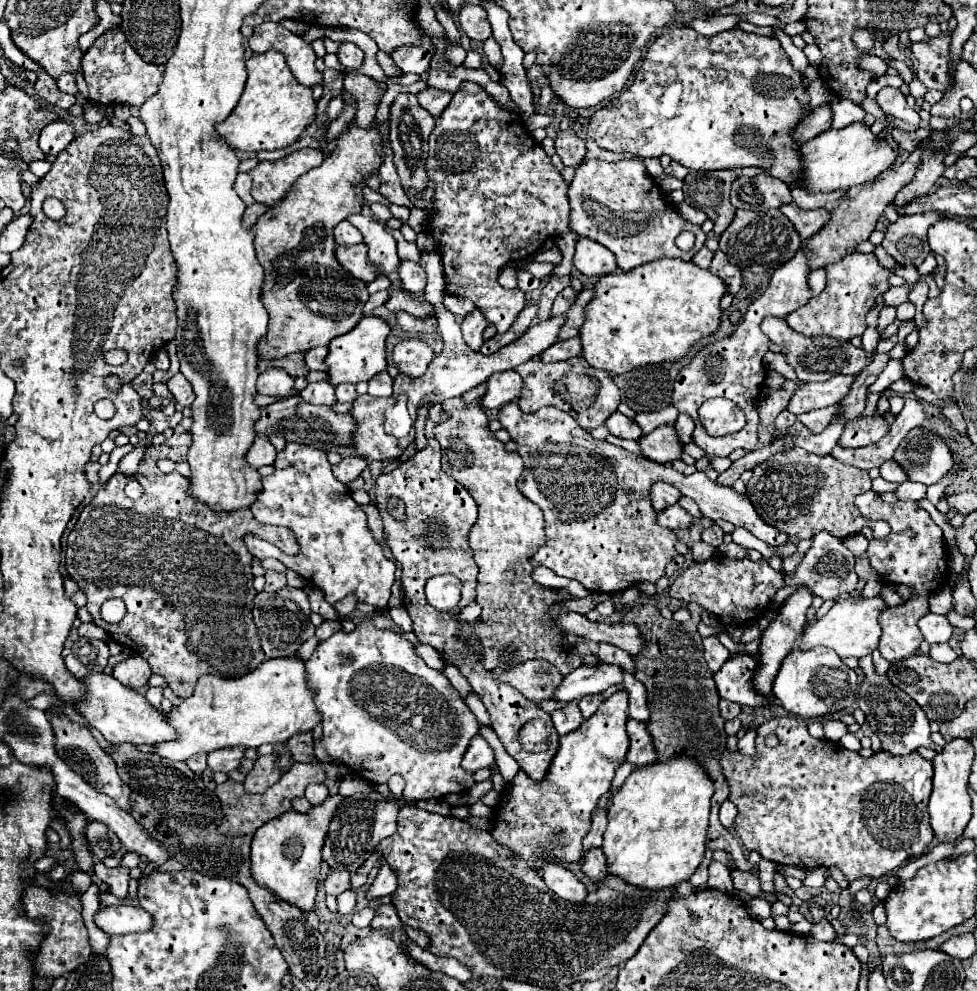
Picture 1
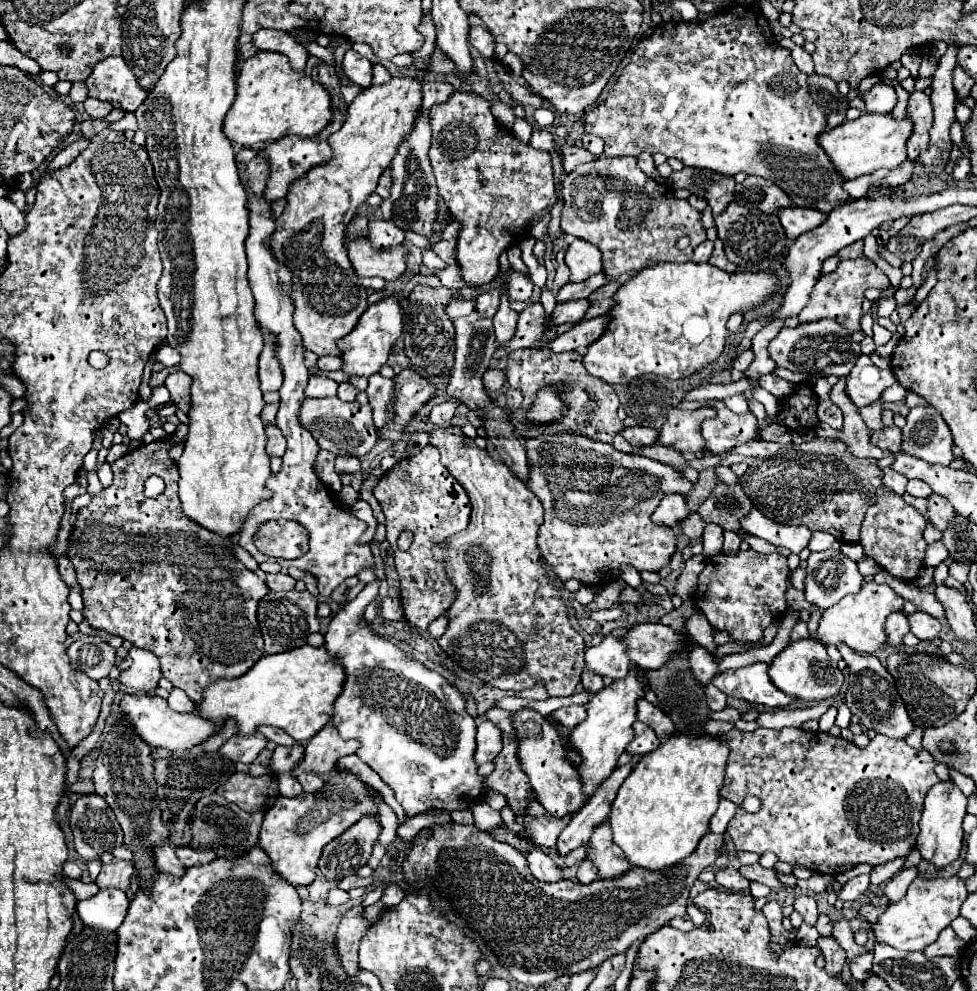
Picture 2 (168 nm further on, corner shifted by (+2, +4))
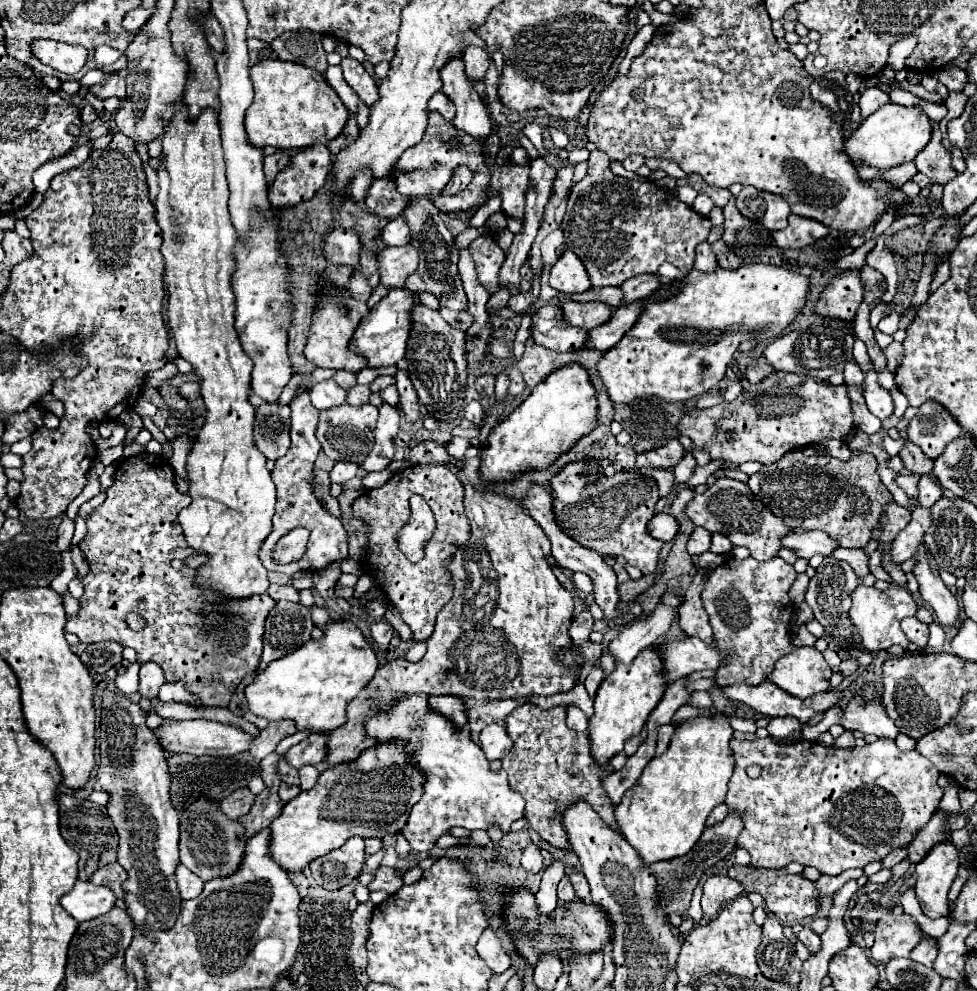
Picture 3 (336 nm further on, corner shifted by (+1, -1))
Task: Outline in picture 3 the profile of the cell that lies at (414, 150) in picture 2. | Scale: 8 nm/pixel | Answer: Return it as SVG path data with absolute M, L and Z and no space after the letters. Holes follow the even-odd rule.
M418 196L418 198L410 198L410 202L406 204L404 212L400 214L412 232L412 240L410 244L418 250L420 256L420 264L416 268L416 272L412 272L406 278L406 288L410 292L432 292L438 298L442 294L450 294L450 284L454 284L454 276L456 276L456 264L458 264L458 250L454 246L454 236L450 234L450 230L444 226L442 218L440 218L440 210L434 206L434 202L428 196Z

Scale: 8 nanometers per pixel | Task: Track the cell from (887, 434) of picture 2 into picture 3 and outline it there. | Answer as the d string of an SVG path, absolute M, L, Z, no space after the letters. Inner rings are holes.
M910 440L904 442L900 454L898 454L904 462L904 468L914 472L914 474L930 474L932 472L932 460L928 460L924 456L924 452L920 452L920 448L916 448L916 444L912 444Z

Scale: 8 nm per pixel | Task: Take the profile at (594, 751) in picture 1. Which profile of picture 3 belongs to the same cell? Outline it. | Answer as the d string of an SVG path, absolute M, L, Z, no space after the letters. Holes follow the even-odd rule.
M646 648L636 656L636 660L632 660L632 664L628 664L628 668L620 668L620 664L616 664L616 670L600 684L594 698L594 714L588 722L590 750L598 766L608 766L610 758L624 750L624 742L630 740L636 730L642 730L648 714L660 702L668 682L660 680L660 672L656 672L656 668L660 668L656 652Z

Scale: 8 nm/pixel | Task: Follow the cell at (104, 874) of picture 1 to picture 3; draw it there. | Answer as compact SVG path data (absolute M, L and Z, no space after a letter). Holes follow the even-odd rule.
M112 862L112 864L96 870L94 876L90 878L90 882L98 884L98 886L108 886L112 892L116 892L118 898L124 898L126 896L126 890L122 888L124 878L126 878L124 868L118 862Z

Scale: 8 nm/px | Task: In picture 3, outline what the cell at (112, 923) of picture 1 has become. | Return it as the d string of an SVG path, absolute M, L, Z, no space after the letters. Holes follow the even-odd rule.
M78 880L62 900L62 908L76 918L76 922L88 922L102 914L108 914L116 906L116 896L104 886Z

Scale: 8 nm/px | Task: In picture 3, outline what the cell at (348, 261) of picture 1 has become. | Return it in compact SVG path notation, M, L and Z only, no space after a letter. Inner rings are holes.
M412 244L400 248L384 248L376 254L378 270L380 270L380 284L384 288L402 288L404 280L410 272L416 270L418 252Z

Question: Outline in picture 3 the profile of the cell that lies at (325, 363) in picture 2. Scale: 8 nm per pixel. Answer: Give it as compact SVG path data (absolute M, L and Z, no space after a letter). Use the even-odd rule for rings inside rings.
M336 370L334 376L332 376L332 380L334 380L338 386L342 386L344 390L350 390L350 388L356 384L356 376L354 376L352 372L346 372L346 370Z

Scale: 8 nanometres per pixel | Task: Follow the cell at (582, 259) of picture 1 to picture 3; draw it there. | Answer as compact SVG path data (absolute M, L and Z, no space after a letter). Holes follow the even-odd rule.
M566 250L558 258L558 262L552 266L550 286L564 292L564 294L584 292L584 290L588 290L592 286L582 260L572 250Z

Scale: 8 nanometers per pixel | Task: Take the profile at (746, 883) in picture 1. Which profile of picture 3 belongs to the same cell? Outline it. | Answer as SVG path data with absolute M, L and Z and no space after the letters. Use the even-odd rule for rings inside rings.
M710 876L704 882L704 896L702 896L702 910L706 918L714 918L720 910L720 906L728 900L734 900L736 896L742 896L744 888L740 882L732 880L730 876Z

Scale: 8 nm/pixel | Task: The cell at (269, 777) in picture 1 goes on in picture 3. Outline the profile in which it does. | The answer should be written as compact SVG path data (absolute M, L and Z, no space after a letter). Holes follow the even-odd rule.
M308 736L306 740L302 740L300 744L292 746L286 754L284 760L292 766L292 768L304 768L308 764L316 766L324 760L324 736Z

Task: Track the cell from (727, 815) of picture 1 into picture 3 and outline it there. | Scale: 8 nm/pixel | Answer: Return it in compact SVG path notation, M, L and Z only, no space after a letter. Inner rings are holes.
M720 804L718 808L714 808L712 812L710 812L710 816L708 816L708 820L706 820L706 824L708 826L714 826L714 824L718 824L718 822L722 822L726 816L728 816L728 806L726 804Z

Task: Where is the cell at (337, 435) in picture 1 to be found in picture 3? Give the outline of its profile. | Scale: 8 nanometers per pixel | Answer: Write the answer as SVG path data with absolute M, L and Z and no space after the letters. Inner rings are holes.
M342 404L336 408L328 408L320 412L320 422L318 422L318 442L322 444L322 450L328 458L332 460L346 460L346 462L356 462L362 464L368 456L368 452L372 450L372 432L376 426L376 406L372 404L364 404L360 408Z

